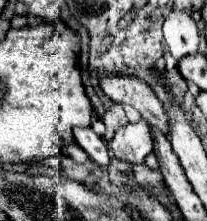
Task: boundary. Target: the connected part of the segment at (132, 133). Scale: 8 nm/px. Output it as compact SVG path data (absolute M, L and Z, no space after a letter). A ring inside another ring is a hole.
M140 120L136 124L126 124L112 138L112 154L128 164L142 164L142 160L152 152L154 140L150 136L150 126Z

